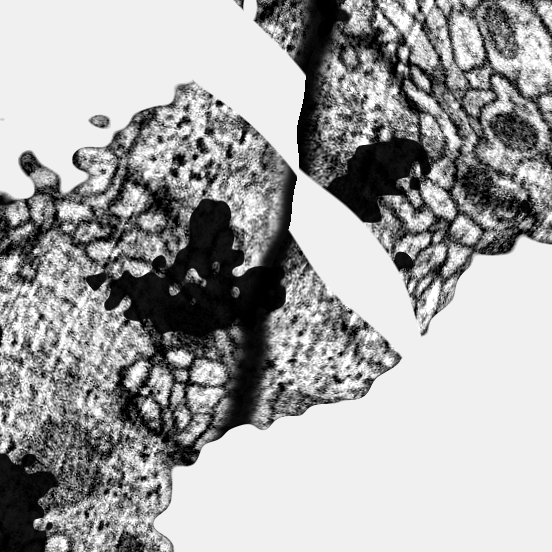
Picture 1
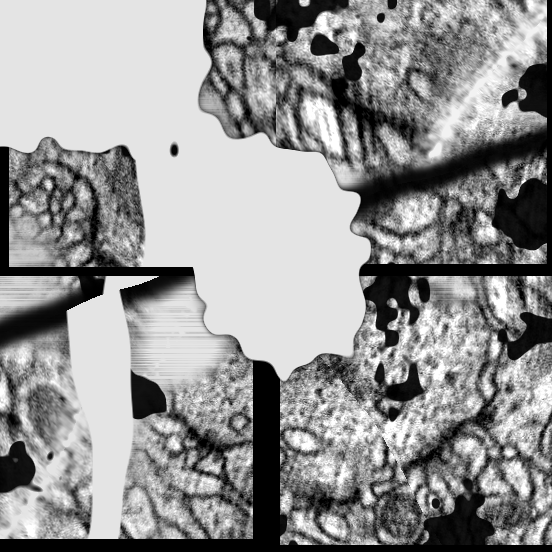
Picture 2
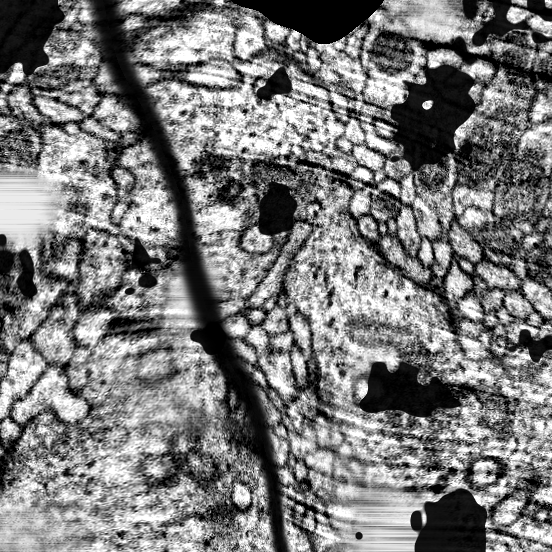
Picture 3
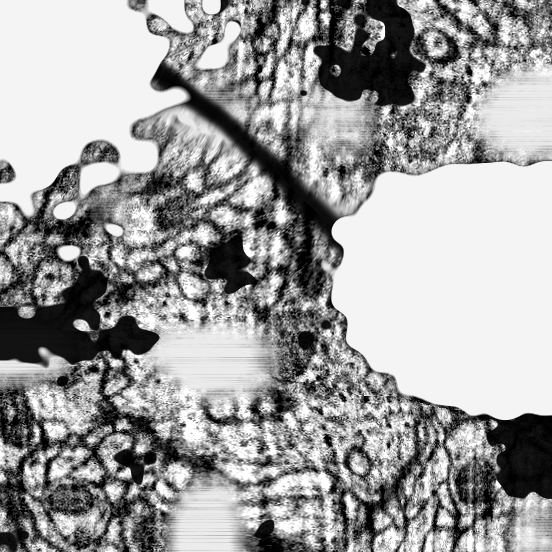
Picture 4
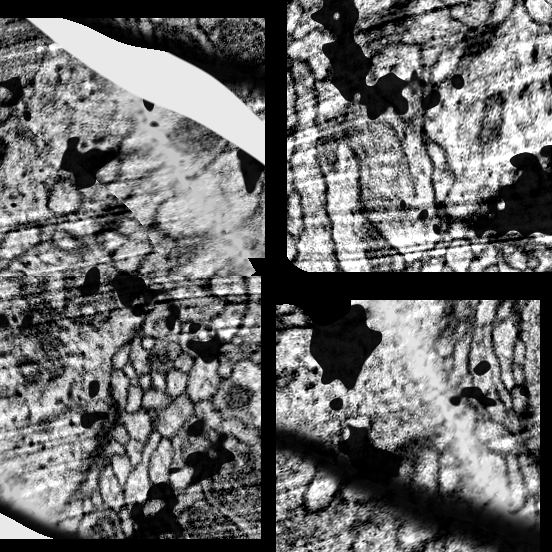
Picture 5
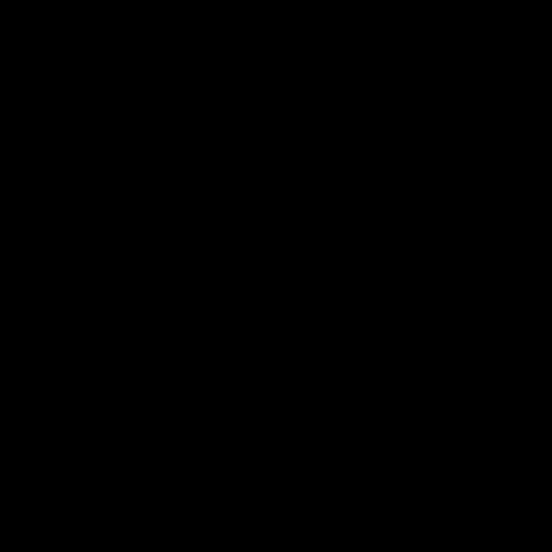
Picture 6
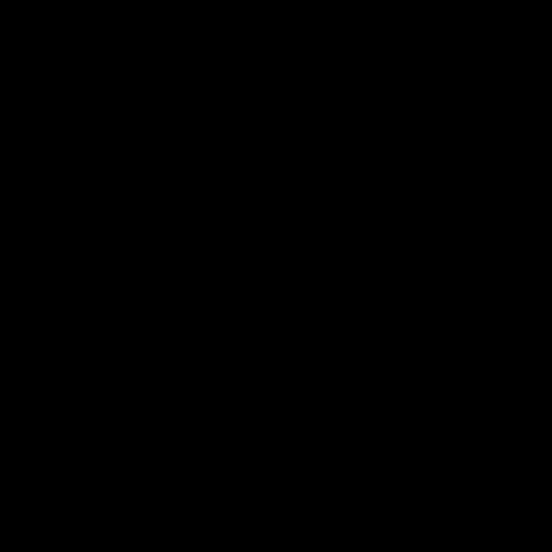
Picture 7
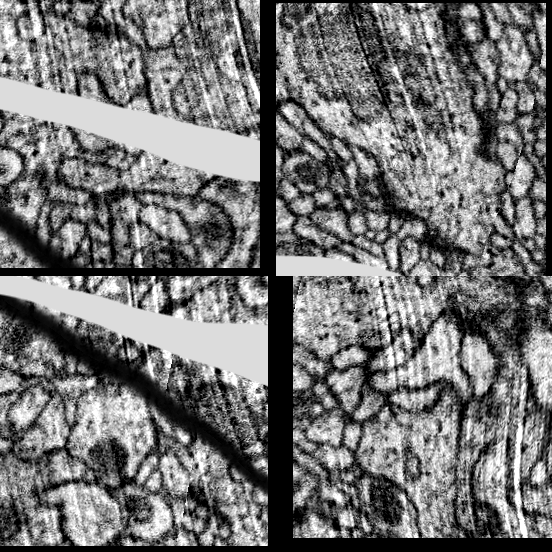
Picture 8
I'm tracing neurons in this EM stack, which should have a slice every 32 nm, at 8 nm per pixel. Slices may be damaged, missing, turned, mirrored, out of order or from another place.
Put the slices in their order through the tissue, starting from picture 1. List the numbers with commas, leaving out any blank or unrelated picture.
1, 2, 3, 4, 5, 8

